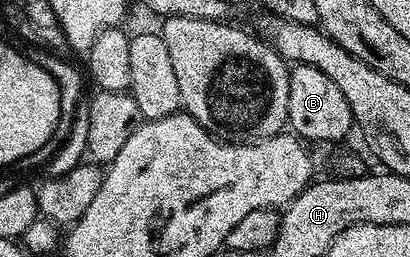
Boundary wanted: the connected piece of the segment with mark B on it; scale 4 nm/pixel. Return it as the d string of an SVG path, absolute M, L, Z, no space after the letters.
M299 63L290 67L286 121L293 134L311 144L334 143L337 139L344 138L354 127L348 97L344 97L344 93L340 93L340 89L336 89L336 84L329 77L324 77L324 73L320 73L320 69L307 63Z

